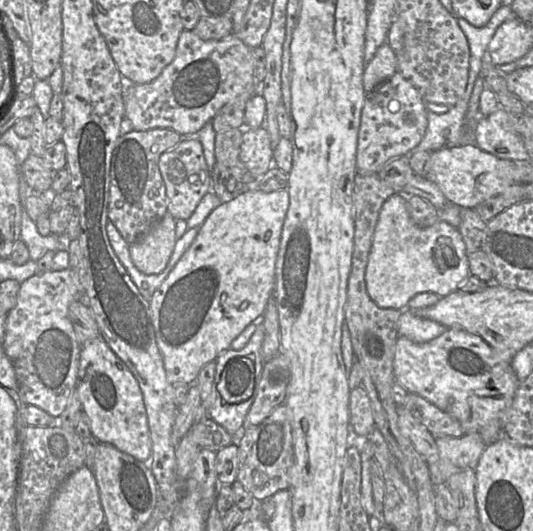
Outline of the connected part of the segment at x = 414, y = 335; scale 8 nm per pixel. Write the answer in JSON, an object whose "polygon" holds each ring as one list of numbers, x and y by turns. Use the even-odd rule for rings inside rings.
{"polygon":[[410,308,401,311,398,320,399,336,406,337,415,343,429,342,448,329,436,321,418,316]]}

